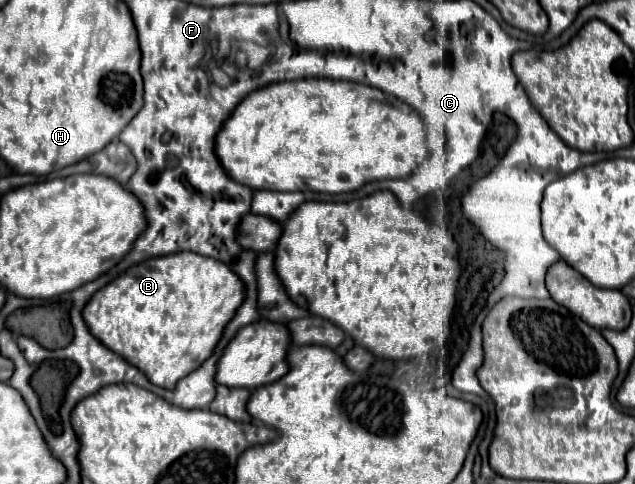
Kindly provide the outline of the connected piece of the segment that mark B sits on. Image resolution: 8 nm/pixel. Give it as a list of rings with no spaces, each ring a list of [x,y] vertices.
[[[178,252],[130,266],[116,280],[92,294],[82,310],[82,316],[90,332],[104,346],[142,370],[152,384],[174,388],[180,378],[196,370],[212,354],[214,344],[218,342],[226,322],[234,316],[242,298],[242,282],[226,264],[214,258],[202,258],[200,254]]]

